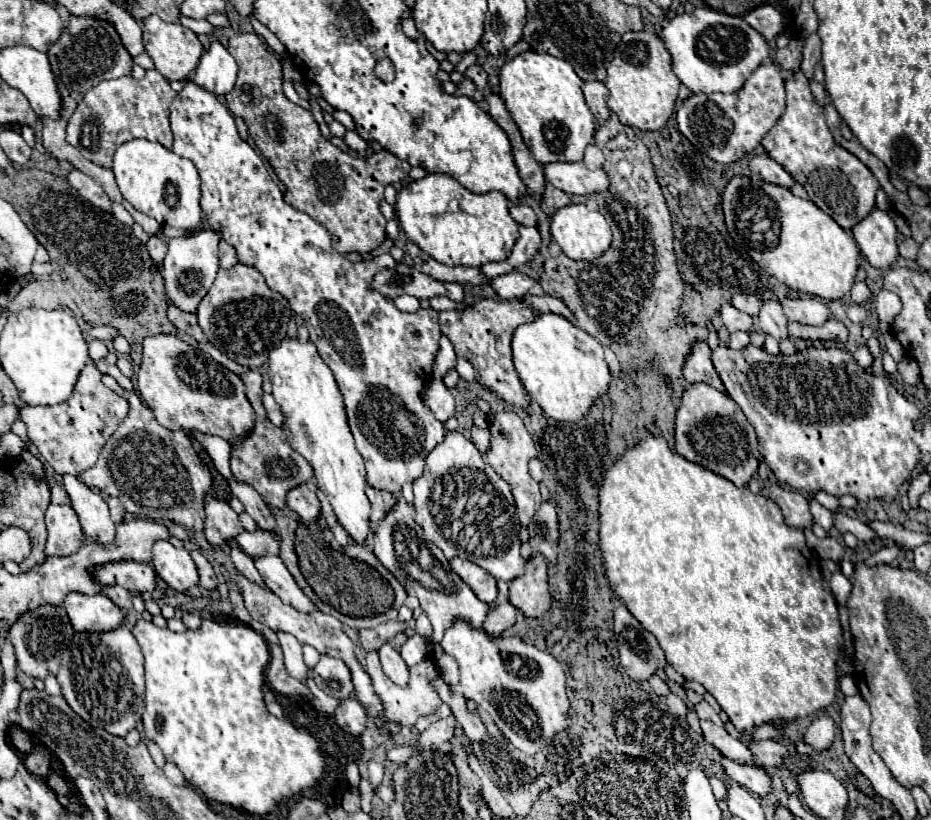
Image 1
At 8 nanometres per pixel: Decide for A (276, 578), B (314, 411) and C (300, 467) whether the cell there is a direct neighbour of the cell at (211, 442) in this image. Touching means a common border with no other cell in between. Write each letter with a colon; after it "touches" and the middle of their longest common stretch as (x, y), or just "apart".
A: apart
B: apart
C: touches (230, 463)

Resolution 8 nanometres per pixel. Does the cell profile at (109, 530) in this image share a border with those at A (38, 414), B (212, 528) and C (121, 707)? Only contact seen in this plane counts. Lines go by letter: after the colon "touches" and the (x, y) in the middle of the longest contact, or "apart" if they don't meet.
A: touches (69, 473)
B: apart
C: apart

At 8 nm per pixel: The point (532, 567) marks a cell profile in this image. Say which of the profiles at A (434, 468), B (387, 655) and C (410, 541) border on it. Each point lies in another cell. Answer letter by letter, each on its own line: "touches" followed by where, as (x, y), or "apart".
A: touches (520, 575)
B: apart
C: apart

